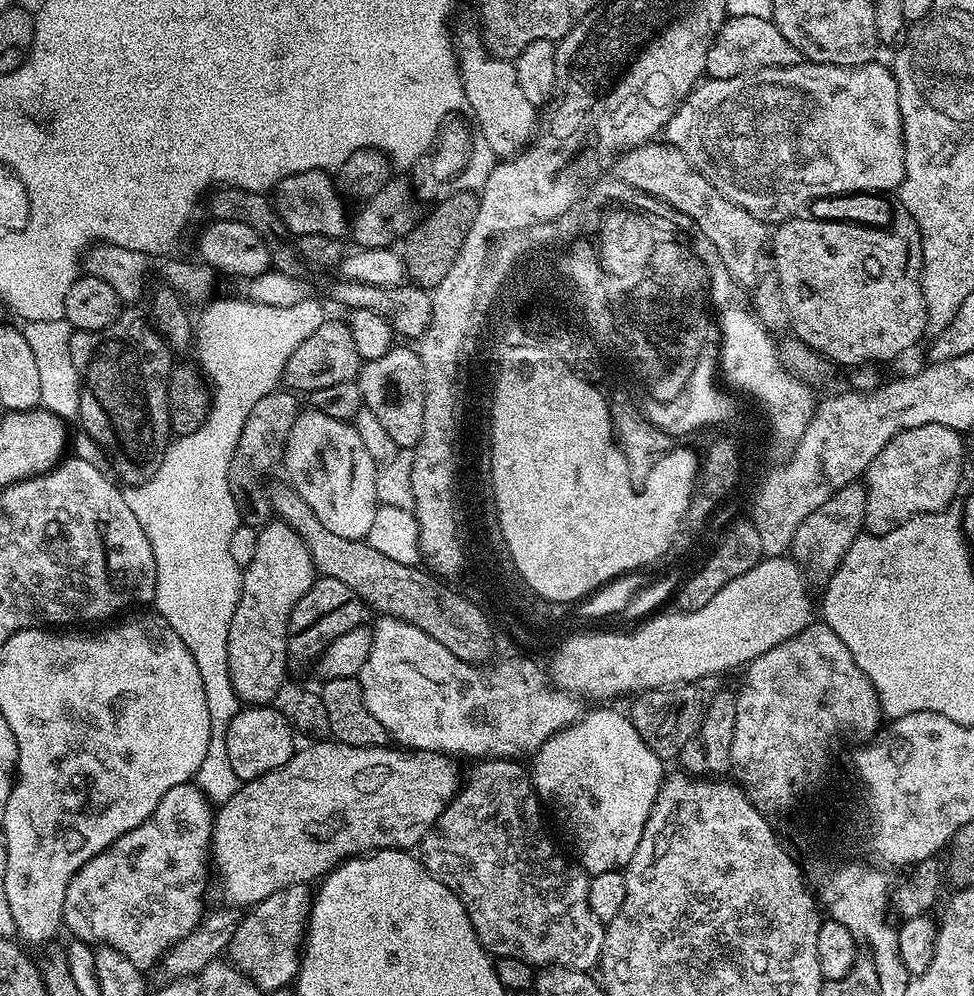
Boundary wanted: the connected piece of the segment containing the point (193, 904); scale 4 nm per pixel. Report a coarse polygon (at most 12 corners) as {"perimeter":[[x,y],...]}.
{"perimeter":[[195,783],[76,871],[63,927],[157,967],[206,915]]}

